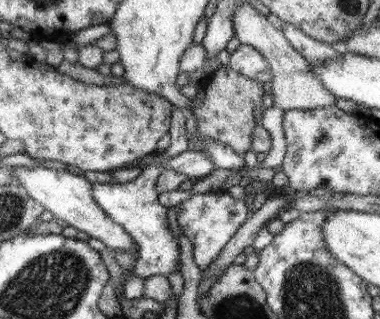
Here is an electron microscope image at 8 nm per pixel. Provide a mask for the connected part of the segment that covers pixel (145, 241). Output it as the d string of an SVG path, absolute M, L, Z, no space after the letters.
M174 105L170 120L170 132L167 135L170 145L157 150L158 158L151 165L146 166L134 180L126 183L92 184L92 195L97 206L105 212L105 215L109 216L110 220L125 229L125 232L140 248L131 274L142 279L157 275L168 278L170 274L181 273L181 265L177 265L177 261L181 258L179 248L183 241L178 242L173 237L168 222L168 208L162 206L157 200L159 194L155 188L156 180L166 168L166 160L189 149L186 139L185 116L177 105Z

